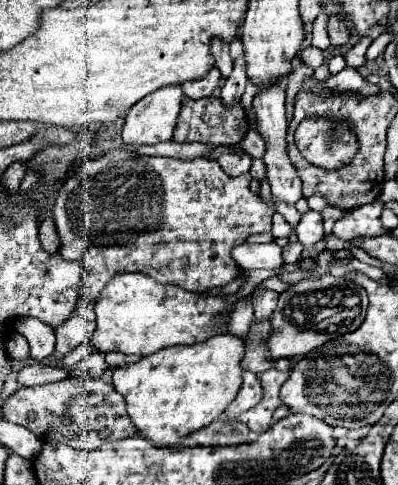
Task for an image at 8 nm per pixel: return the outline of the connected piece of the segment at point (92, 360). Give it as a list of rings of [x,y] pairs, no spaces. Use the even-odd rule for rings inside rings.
[[[93,351],[83,363],[77,365],[77,369],[83,373],[83,375],[89,375],[89,377],[99,377],[105,369],[107,369],[107,363],[105,363],[105,357],[103,353],[99,351]]]

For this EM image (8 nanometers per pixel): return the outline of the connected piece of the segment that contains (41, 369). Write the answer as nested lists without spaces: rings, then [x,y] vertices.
[[[37,363],[37,365],[23,367],[17,375],[17,381],[19,381],[19,385],[35,387],[35,385],[43,385],[43,383],[63,381],[65,377],[69,377],[67,369],[63,369],[63,367],[45,367],[45,365]]]

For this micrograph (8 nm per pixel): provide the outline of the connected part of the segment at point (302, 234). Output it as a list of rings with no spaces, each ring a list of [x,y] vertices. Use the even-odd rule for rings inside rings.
[[[317,211],[303,213],[299,225],[295,227],[297,237],[303,247],[313,247],[323,237],[323,217]]]

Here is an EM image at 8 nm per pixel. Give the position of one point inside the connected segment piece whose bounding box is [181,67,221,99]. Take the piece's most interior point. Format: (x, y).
(204, 87)

